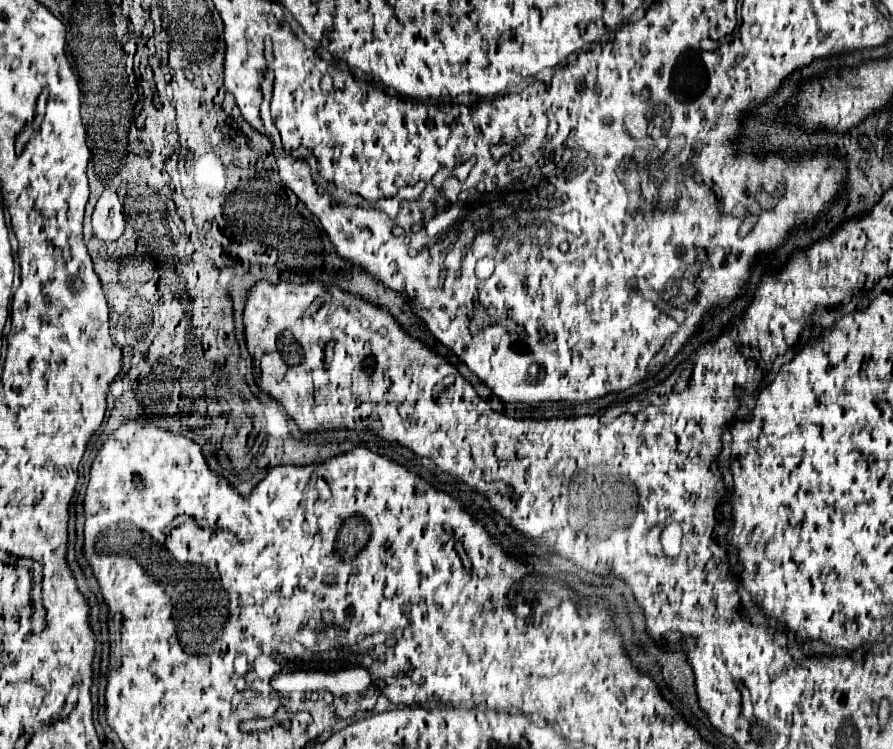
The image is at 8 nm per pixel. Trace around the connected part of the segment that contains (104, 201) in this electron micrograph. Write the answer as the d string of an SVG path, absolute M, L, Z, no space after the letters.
M106 189L92 213L92 227L98 239L116 241L124 231L124 213L116 191Z

